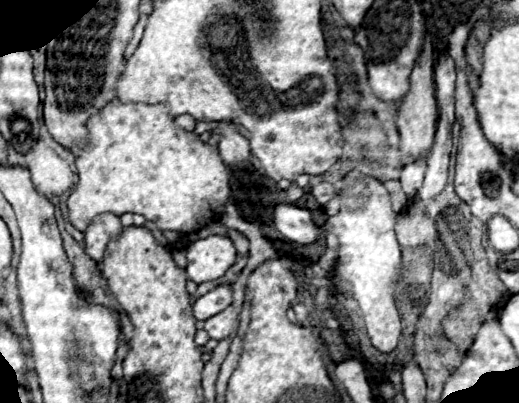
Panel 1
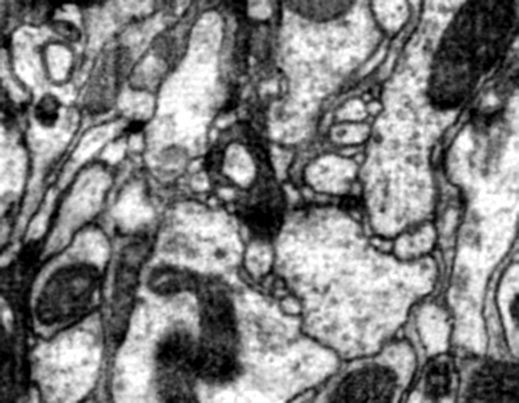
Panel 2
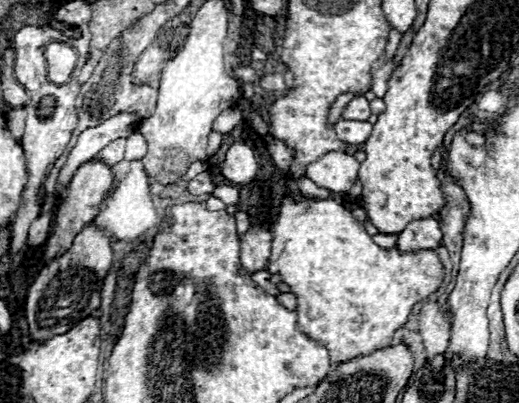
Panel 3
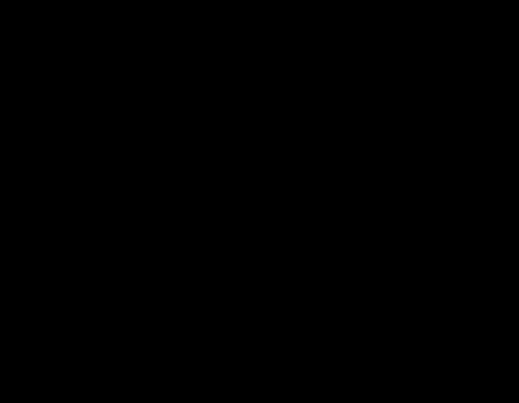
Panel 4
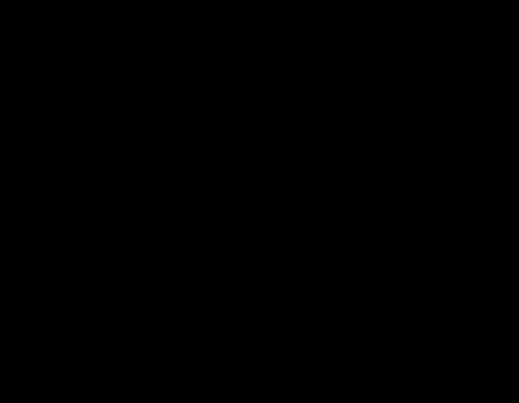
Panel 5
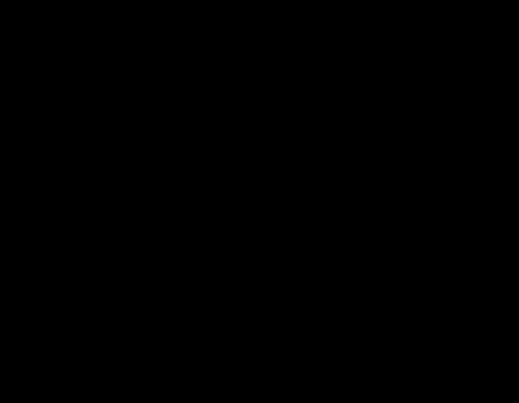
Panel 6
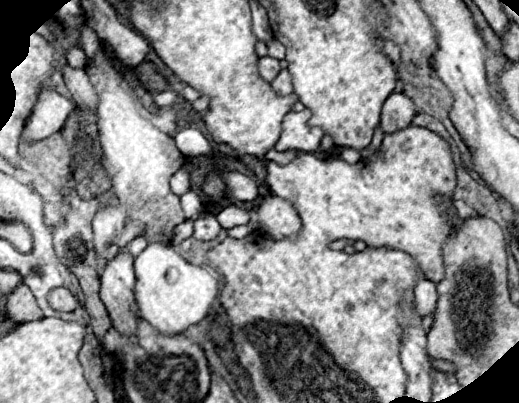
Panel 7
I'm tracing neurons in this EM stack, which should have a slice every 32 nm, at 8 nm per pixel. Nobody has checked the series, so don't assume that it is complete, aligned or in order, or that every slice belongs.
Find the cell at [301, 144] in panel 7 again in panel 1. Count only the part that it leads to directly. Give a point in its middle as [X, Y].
[209, 257]

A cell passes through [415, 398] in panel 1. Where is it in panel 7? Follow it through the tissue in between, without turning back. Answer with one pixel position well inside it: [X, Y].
[83, 91]

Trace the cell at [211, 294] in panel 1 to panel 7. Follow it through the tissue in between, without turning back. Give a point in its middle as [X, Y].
[283, 83]

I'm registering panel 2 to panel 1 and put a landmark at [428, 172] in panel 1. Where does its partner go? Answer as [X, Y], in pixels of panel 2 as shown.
[96, 150]

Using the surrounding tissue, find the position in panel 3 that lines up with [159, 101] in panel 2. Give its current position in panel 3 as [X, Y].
[160, 99]

